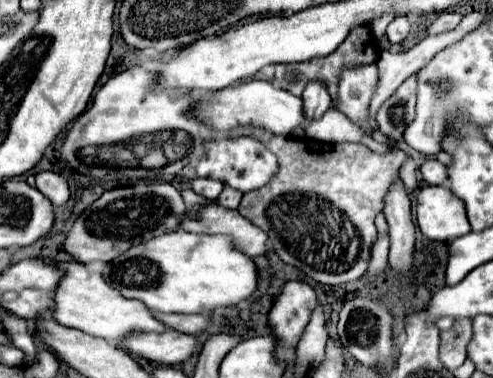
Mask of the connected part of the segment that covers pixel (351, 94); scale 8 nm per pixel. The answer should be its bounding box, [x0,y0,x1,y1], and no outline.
[336,63,378,133]

